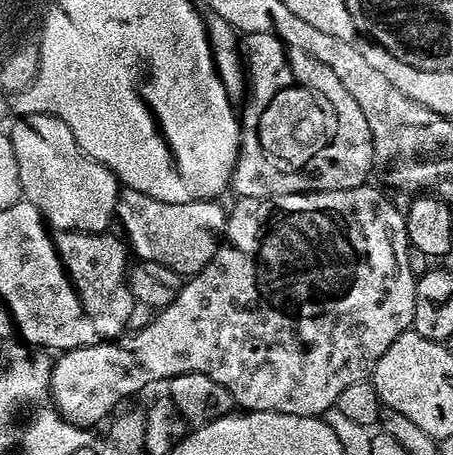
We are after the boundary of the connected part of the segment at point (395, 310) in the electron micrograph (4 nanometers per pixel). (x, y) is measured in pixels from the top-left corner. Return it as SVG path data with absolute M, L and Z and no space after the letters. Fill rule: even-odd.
M365 185L337 191L307 191L261 199L258 197L237 198L232 211L230 207L226 215L226 241L221 242L212 260L181 286L174 301L170 301L170 305L159 308L153 314L156 316L141 331L136 331L133 335L125 333L106 343L95 343L63 352L53 362L50 399L61 417L85 429L95 428L95 423L102 422L103 424L121 406L119 403L123 399L138 394L143 387L148 387L151 383L163 384L182 373L206 373L210 381L218 381L218 385L222 385L222 389L230 393L233 404L237 408L246 411L269 411L270 413L320 417L325 411L333 410L342 389L350 389L350 385L358 385L371 380L382 353L386 353L386 349L390 349L390 345L394 345L394 341L398 341L398 337L402 337L402 333L409 330L414 321L418 276L410 271L409 266L408 220L405 215L398 213L387 194L384 196L378 188L372 186Z

